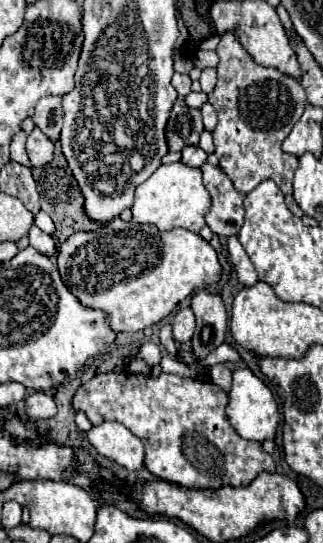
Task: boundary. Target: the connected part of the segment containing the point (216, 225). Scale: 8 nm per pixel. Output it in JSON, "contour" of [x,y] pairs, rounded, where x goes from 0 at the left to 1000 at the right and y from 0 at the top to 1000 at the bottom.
{"contour":[[[638,300],[625,308],[632,319],[632,341],[656,363],[656,385],[638,396],[638,414],[669,433],[737,433],[749,411],[755,411],[755,381],[749,370],[762,359],[737,355],[706,330],[706,322],[681,308],[656,308]]]}

